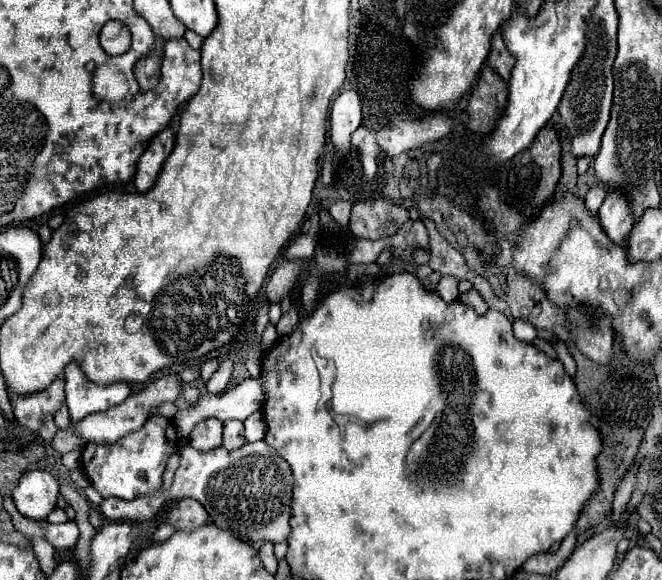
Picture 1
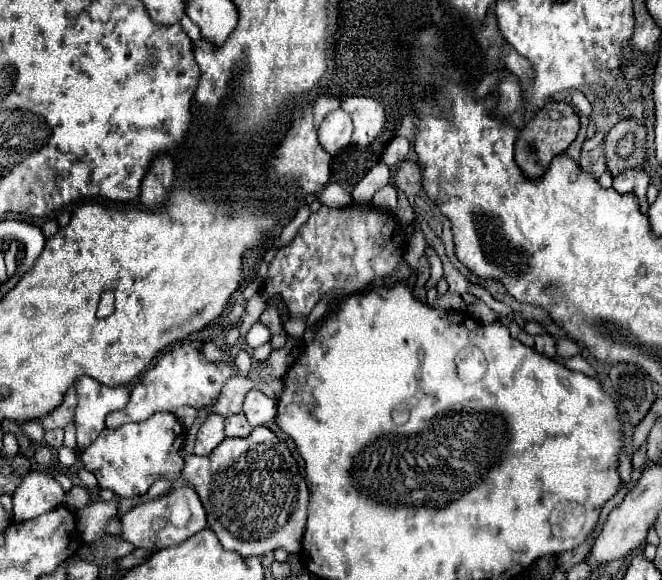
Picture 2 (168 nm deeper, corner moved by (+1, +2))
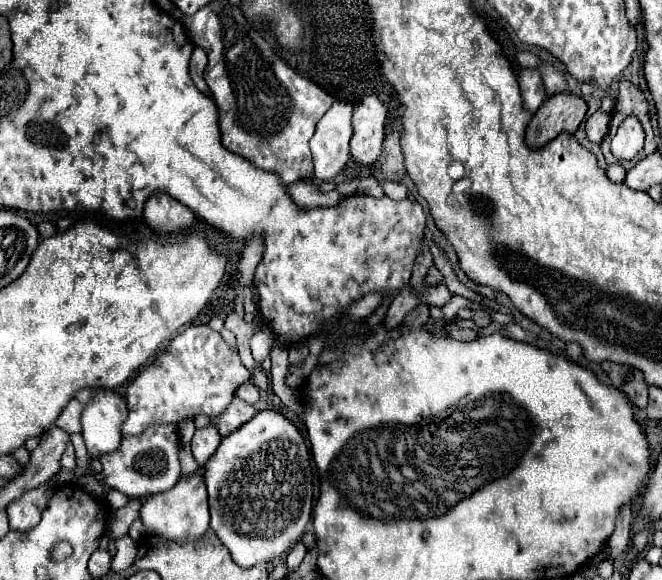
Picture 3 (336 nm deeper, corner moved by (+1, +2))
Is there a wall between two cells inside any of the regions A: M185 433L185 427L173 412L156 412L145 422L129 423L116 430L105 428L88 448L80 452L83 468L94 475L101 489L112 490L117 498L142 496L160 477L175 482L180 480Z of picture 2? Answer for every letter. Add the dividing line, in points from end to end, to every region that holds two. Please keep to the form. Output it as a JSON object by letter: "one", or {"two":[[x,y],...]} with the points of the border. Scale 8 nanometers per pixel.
{"A":"one"}

